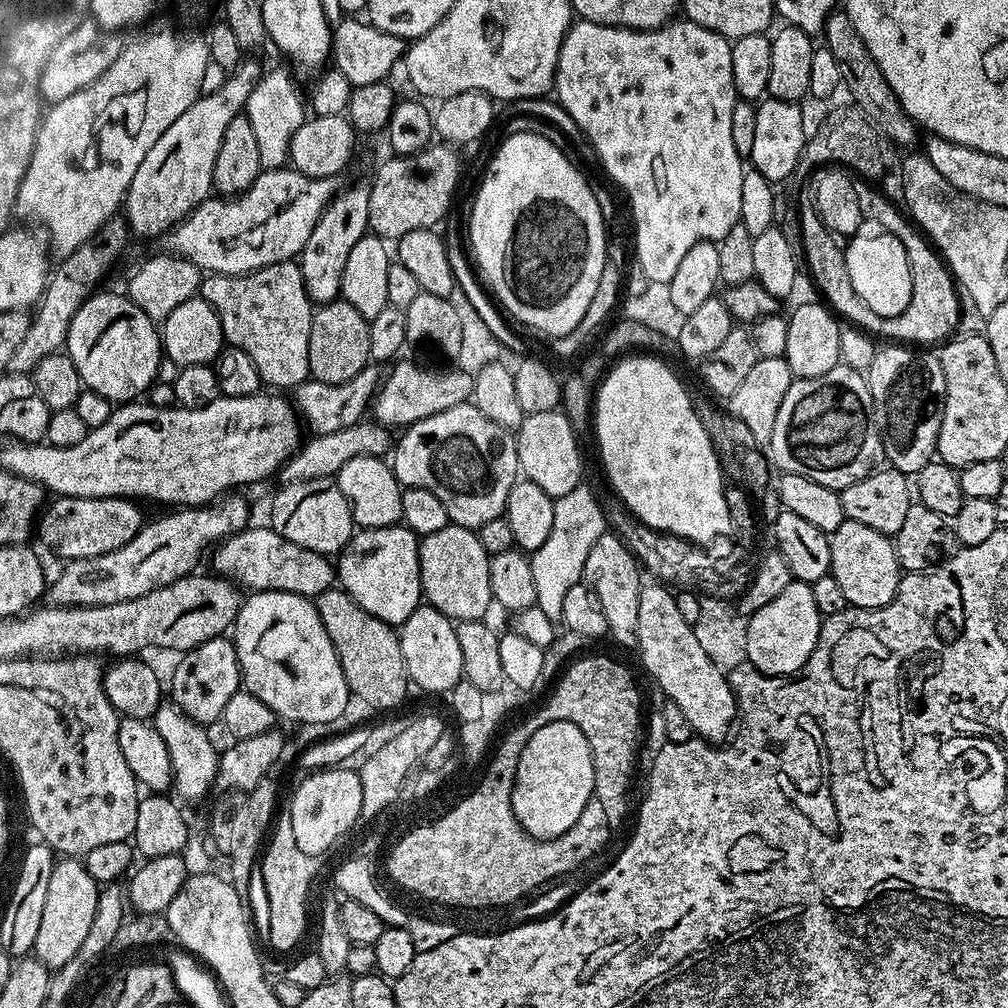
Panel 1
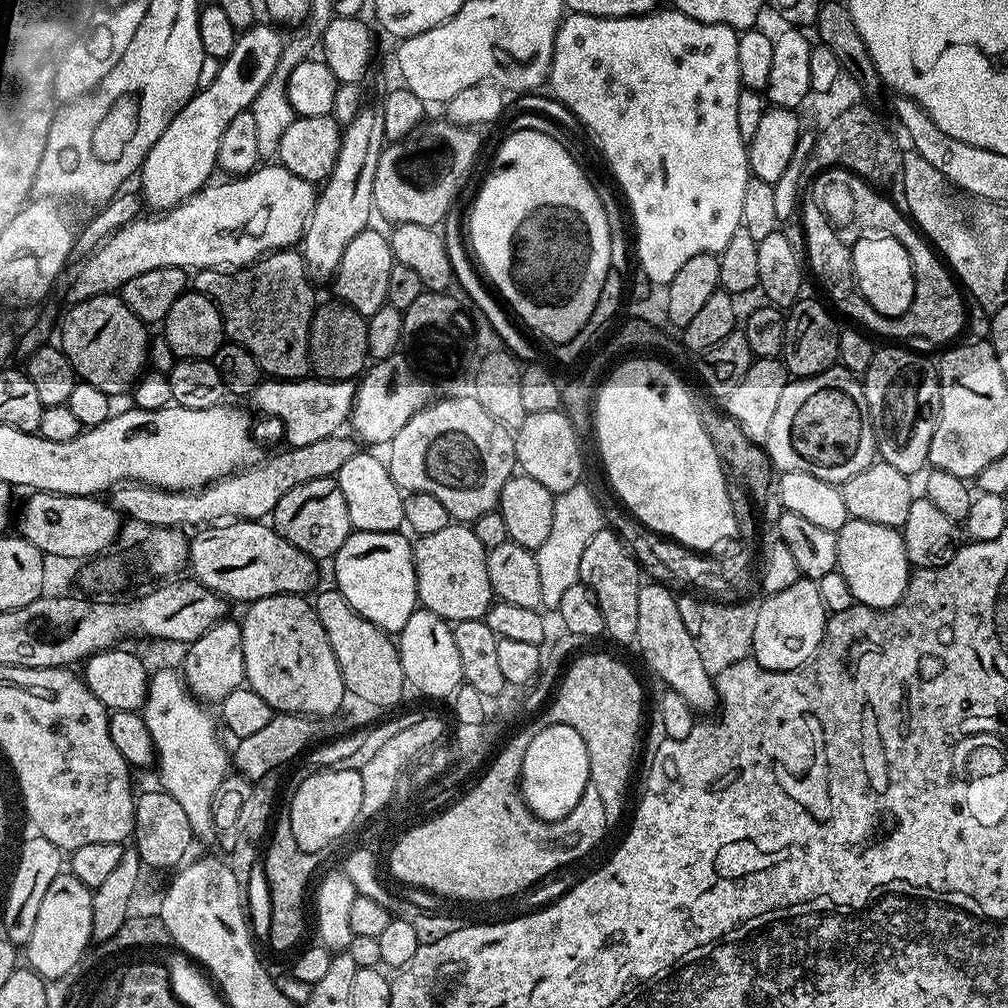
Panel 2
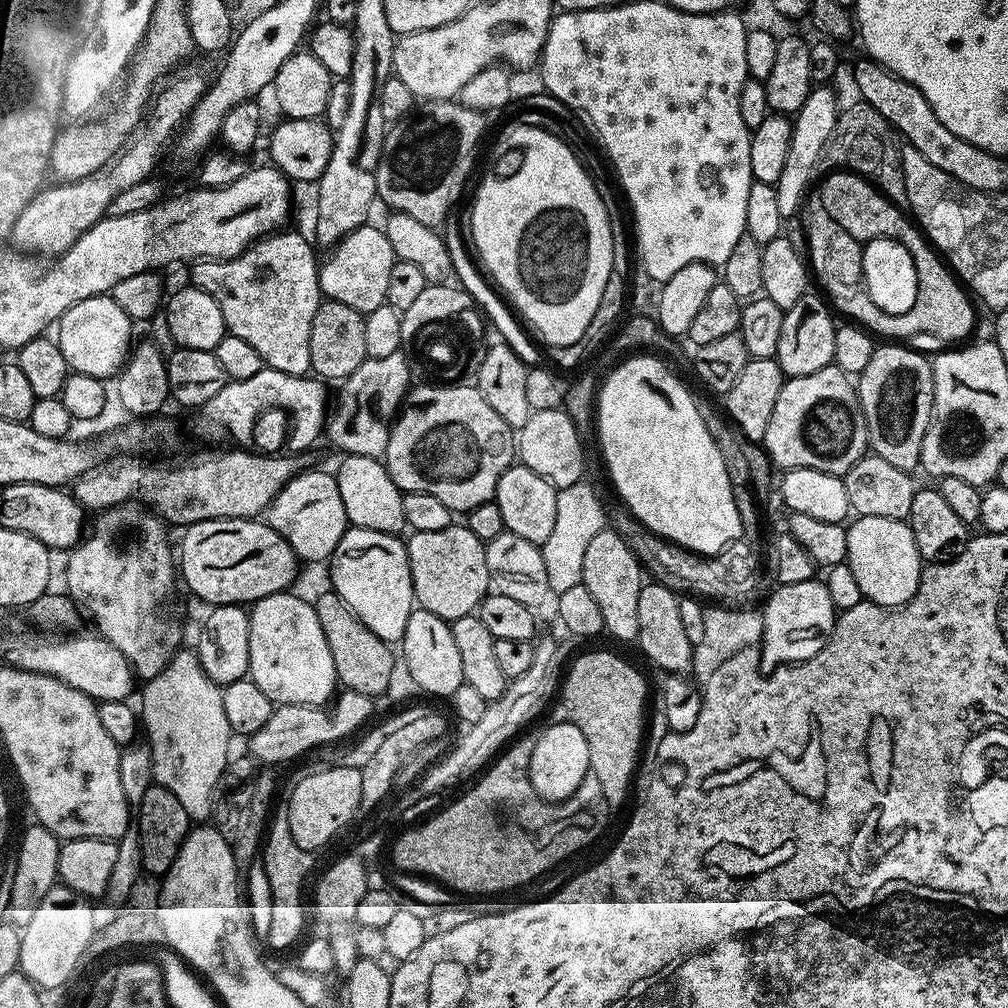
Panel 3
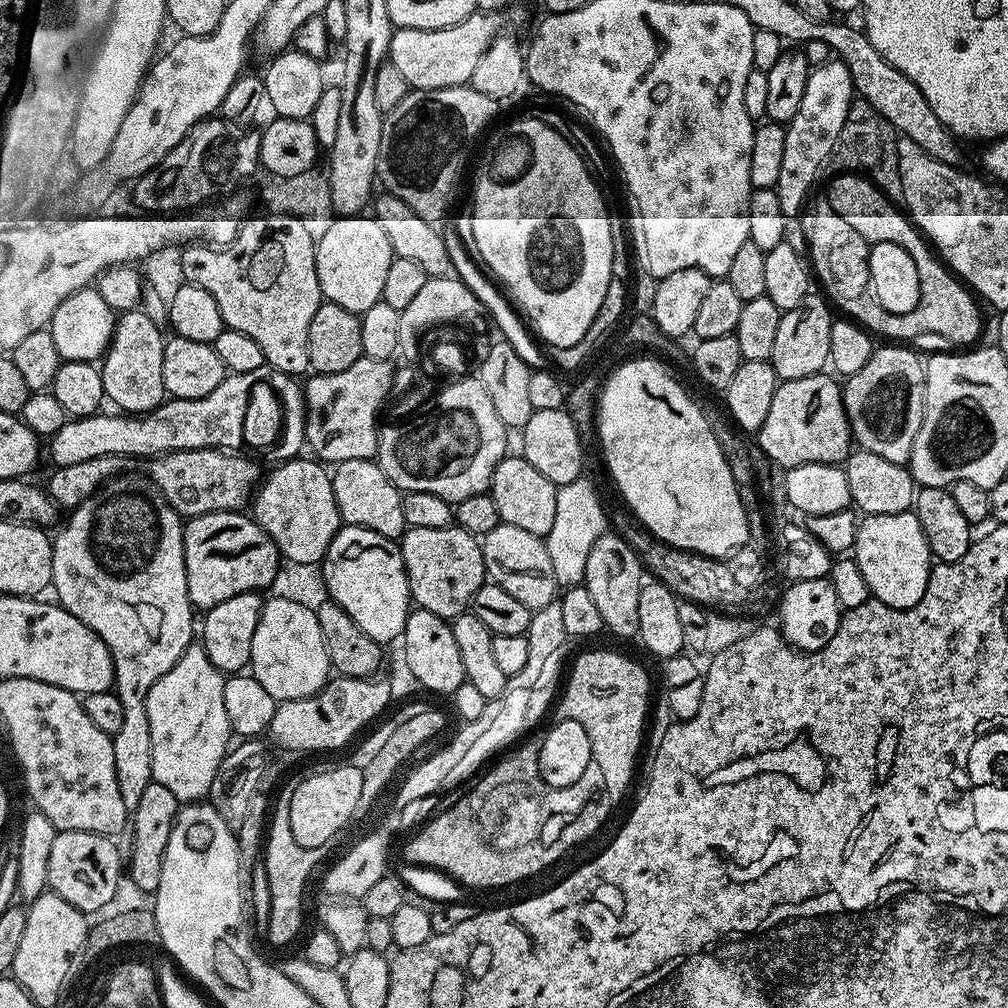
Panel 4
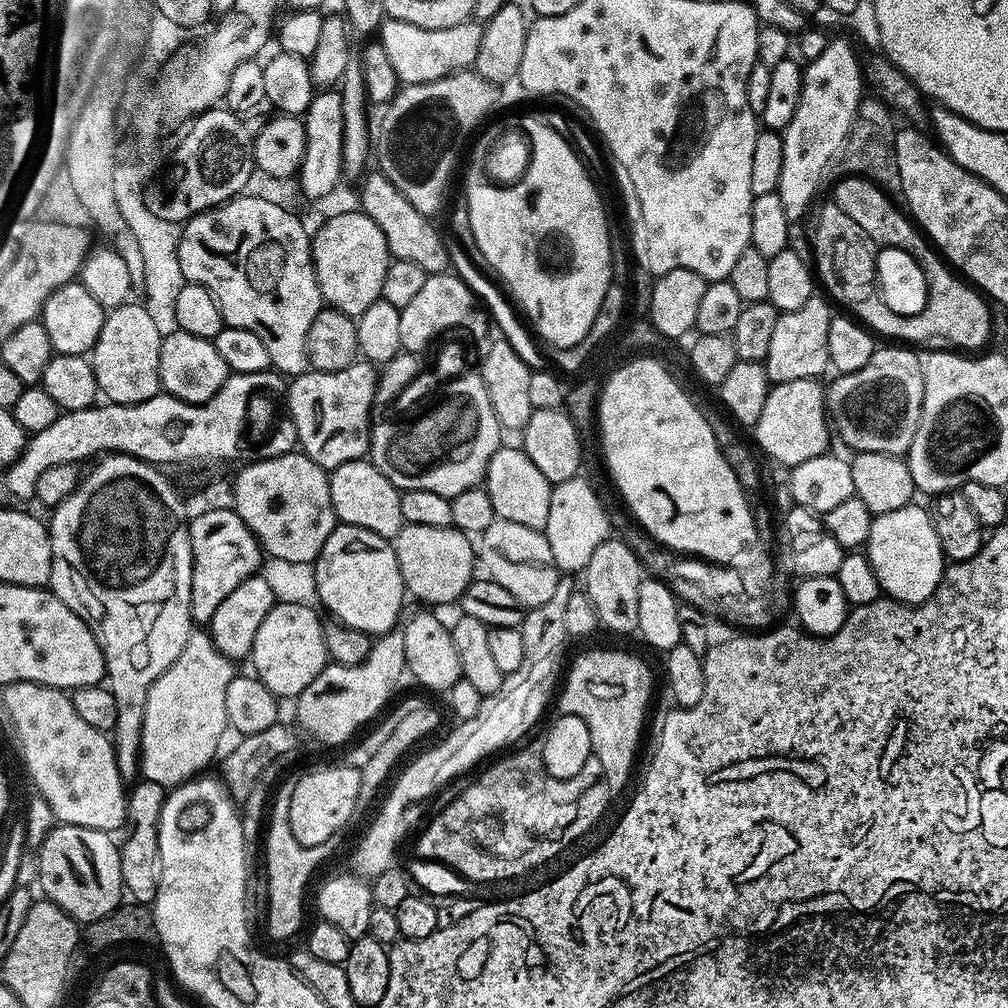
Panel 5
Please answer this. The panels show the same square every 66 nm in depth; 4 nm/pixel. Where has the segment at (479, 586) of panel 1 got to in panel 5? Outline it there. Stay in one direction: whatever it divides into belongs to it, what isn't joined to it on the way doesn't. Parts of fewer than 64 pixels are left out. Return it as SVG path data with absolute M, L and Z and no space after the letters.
M403 524L396 535L394 547L407 595L421 600L424 606L455 605L478 572L478 552L473 541L467 532L451 526Z

